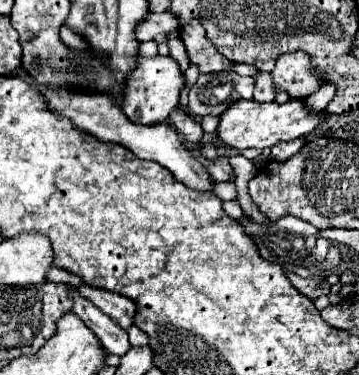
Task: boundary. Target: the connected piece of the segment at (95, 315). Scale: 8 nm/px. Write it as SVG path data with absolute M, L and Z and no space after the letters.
M72 289L72 299L74 299L74 309L72 311L86 323L86 327L90 327L96 333L96 337L102 343L102 347L108 349L110 353L122 357L130 349L128 333L124 329L116 327L116 323L112 323L108 319L108 315L104 315L88 299L78 295L76 289Z

